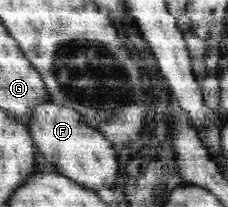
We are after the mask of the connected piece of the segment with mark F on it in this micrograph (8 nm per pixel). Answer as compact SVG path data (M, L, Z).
M48 101L35 109L32 122L26 125L35 141L40 159L50 165L53 172L58 172L93 191L94 188L112 186L116 182L118 162L112 144L100 132L92 130L74 110Z

